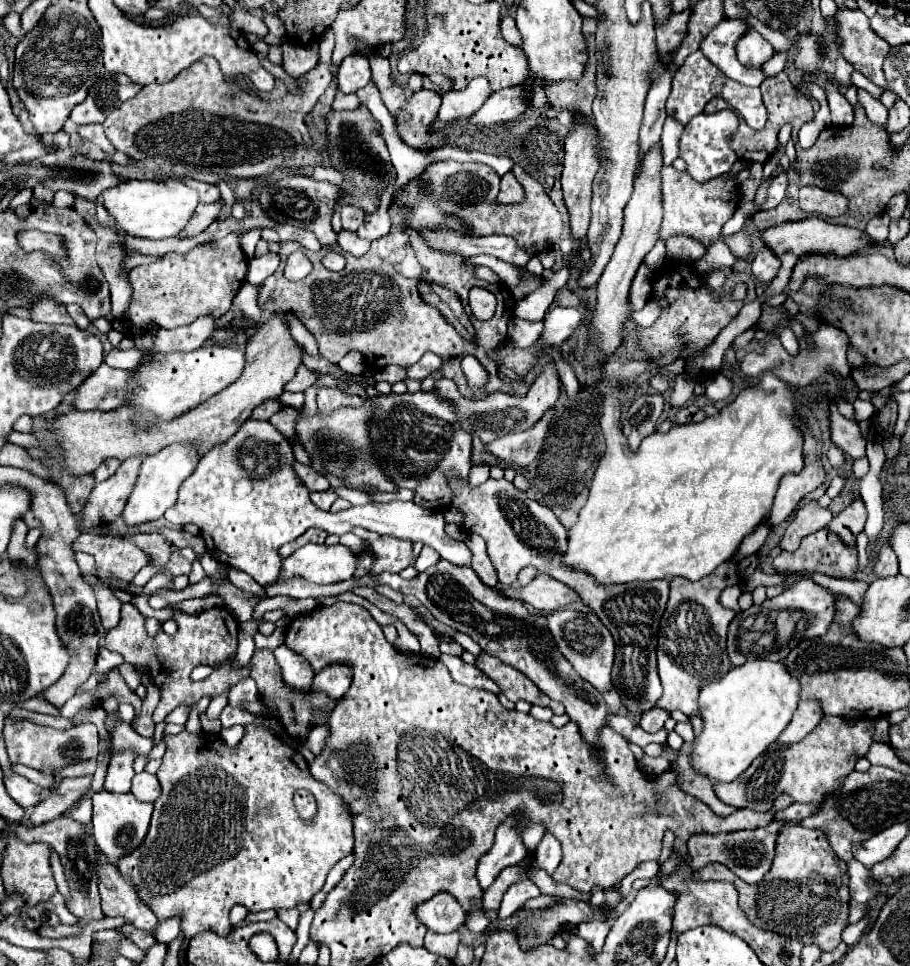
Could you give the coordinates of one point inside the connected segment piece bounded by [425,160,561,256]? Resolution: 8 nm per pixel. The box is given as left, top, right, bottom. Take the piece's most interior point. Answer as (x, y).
(468, 190)

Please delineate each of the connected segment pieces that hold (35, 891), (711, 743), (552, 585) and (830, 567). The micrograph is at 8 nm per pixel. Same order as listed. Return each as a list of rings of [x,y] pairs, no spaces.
[[[11,838],[3,858],[1,876],[7,892],[19,890],[27,904],[49,900],[57,890],[49,866],[47,844],[23,844]]]
[[[765,658],[747,660],[743,666],[717,682],[701,688],[699,708],[703,732],[693,742],[693,768],[715,782],[731,782],[789,726],[793,710],[801,702],[801,684],[789,674],[783,662]]]
[[[537,574],[537,578],[523,588],[509,588],[509,586],[497,586],[497,588],[509,598],[531,604],[541,614],[551,614],[567,604],[581,600],[581,596],[577,596],[577,592],[573,592],[573,588],[569,588],[567,584],[555,580],[547,574]]]
[[[819,530],[815,534],[809,534],[805,540],[801,540],[801,546],[795,552],[781,552],[773,558],[773,568],[779,574],[803,574],[803,572],[819,572],[827,574],[831,578],[845,578],[855,580],[857,572],[857,552],[849,546],[845,546],[837,536],[829,534],[827,530]]]

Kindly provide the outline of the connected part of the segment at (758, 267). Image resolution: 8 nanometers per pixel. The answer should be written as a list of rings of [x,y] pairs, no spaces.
[[[763,244],[753,260],[753,276],[761,282],[771,282],[779,268],[781,260],[777,260],[777,256],[773,256],[773,250],[767,244]]]

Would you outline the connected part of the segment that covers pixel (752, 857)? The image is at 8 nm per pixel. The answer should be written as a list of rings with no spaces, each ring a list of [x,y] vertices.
[[[771,822],[765,828],[755,828],[755,830],[741,830],[741,832],[733,832],[733,834],[701,834],[701,836],[691,836],[687,842],[687,850],[689,850],[689,860],[687,866],[689,870],[697,872],[701,870],[705,864],[711,862],[721,862],[727,868],[731,868],[741,880],[755,884],[759,882],[765,872],[771,868],[771,854],[775,852],[775,836],[777,830],[783,822]]]

